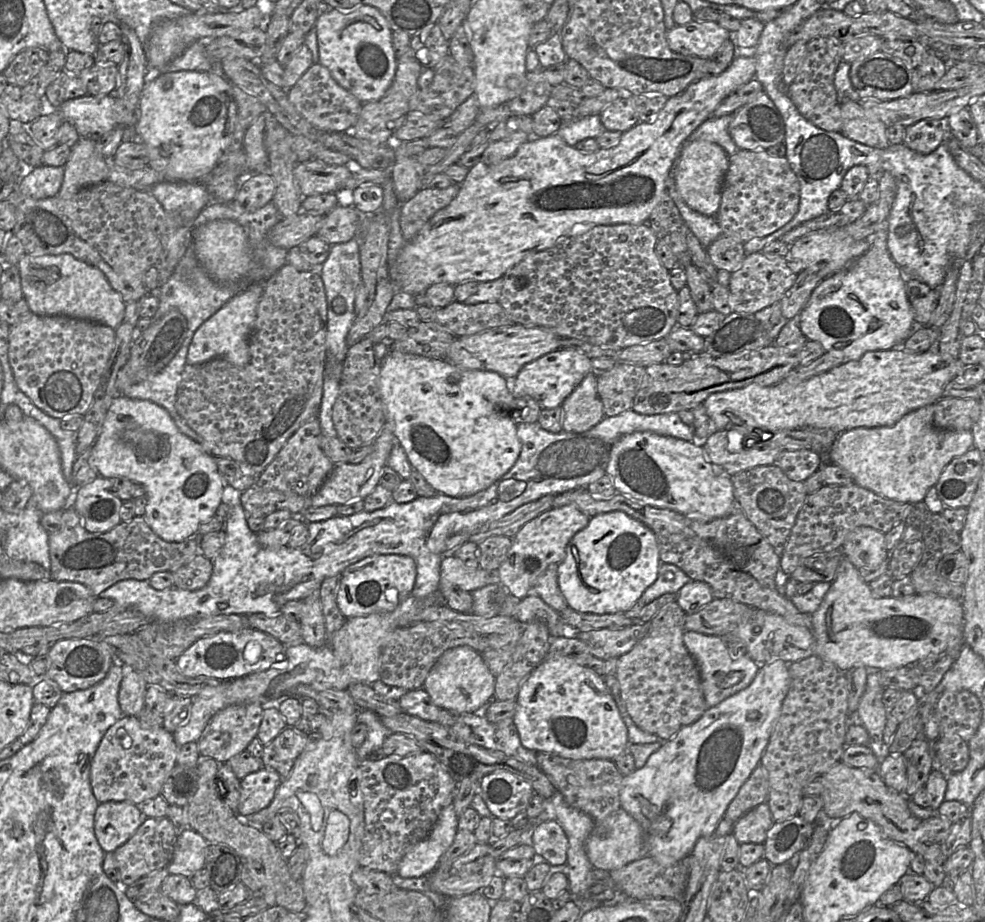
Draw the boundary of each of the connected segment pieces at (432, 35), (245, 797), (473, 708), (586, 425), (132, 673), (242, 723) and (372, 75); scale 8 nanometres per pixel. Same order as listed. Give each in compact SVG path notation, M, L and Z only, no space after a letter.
M437 23L411 36L410 47L421 66L434 68L449 55L447 40Z
M263 766L241 779L237 815L247 817L268 807L281 781L282 778L276 770Z
M458 646L445 651L436 661L423 689L441 709L458 714L480 712L494 697L496 677L491 673L480 653L469 646Z
M588 373L562 403L562 429L582 433L604 418L603 404L597 393L597 378Z
M123 665L123 676L118 692L120 708L126 716L137 717L145 707L145 694L149 684L140 672Z
M258 703L234 704L218 711L210 719L198 740L201 758L213 758L219 763L224 763L246 750L257 736L263 712L264 707Z
M370 5L334 8L317 20L320 64L327 68L339 84L362 103L381 99L389 89L396 72L397 60L392 46L392 31L382 13Z

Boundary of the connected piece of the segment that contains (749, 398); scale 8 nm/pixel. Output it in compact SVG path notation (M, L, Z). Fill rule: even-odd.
M936 340L934 348L931 347L923 353L910 353L902 347L886 351L869 351L858 360L842 363L798 384L785 381L771 386L750 384L743 388L712 393L702 404L717 430L731 429L733 426L750 426L777 432L815 426L842 433L858 427L892 426L905 414L940 400L945 386L965 367L967 366L963 366L959 360L945 362L938 352L938 340Z

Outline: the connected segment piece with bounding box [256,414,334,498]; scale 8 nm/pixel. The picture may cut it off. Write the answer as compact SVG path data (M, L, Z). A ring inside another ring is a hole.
M316 414L296 430L278 456L257 477L256 484L263 489L311 498L333 468L334 463L322 450L322 431Z

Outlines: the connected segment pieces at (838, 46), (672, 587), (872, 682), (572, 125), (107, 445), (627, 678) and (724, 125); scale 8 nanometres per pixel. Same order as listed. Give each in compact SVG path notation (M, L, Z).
M816 37L806 43L803 62L786 93L799 113L816 127L825 131L840 132L842 116L840 99L834 86L835 72L841 63L843 44L837 38Z
M661 562L657 579L644 591L638 601L643 602L646 606L664 594L677 594L690 580L679 567Z
M868 670L865 691L858 709L850 715L850 723L859 723L867 731L867 746L879 764L889 755L889 747L883 741L883 732L889 711L882 702L884 687L879 682L879 670Z
M600 114L590 115L583 118L563 118L557 135L568 145L576 146L587 138L596 138L605 132Z
M121 396L105 407L91 459L98 475L123 477L143 485L147 500L143 517L167 542L194 537L199 525L215 515L223 499L216 453L187 435L170 412L145 398Z
M675 601L666 604L650 621L647 635L628 653L618 657L616 678L621 698L633 722L643 731L656 735L663 741L673 738L678 731L697 721L709 708L701 687L698 665L683 644L684 611Z
M732 114L710 117L703 122L688 138L687 142L705 140L719 145L730 157L739 150L729 133Z

